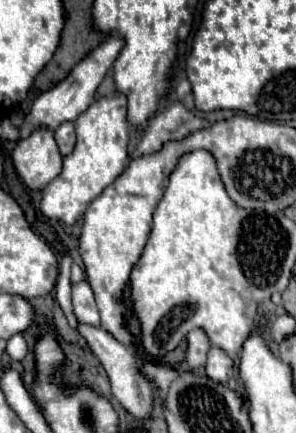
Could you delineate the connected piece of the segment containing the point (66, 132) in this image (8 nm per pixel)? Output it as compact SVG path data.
M62 123L56 131L54 131L54 137L56 137L56 143L60 147L60 153L66 157L74 151L74 145L76 145L76 133L74 133L74 123Z

